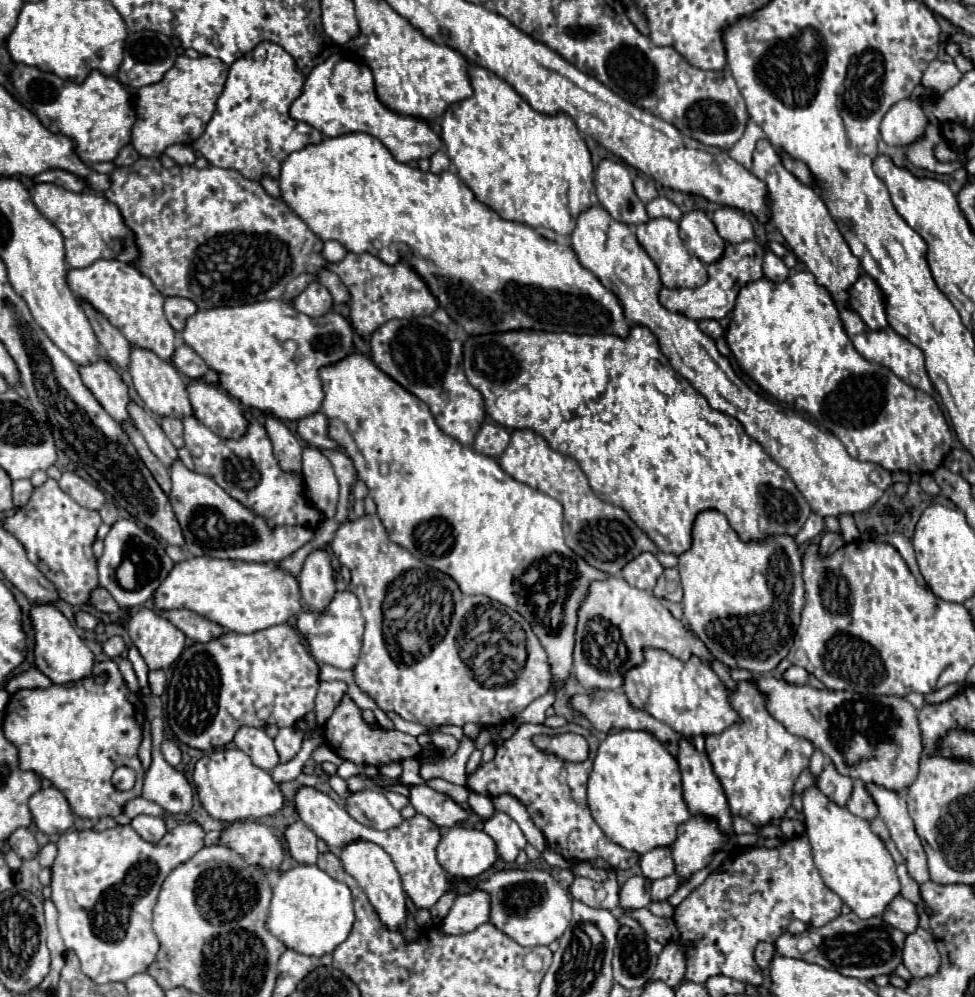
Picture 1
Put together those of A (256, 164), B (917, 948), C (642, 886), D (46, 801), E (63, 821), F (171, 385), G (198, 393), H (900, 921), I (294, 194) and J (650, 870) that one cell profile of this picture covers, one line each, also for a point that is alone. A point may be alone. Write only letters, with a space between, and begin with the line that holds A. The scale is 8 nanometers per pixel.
A
B
C
D E
F
G
H
I
J

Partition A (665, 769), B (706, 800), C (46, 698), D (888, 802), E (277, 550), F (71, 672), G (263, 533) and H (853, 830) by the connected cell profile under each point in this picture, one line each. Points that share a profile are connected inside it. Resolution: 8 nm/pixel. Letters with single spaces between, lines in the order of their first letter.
A
B
C
D
E G
F
H

